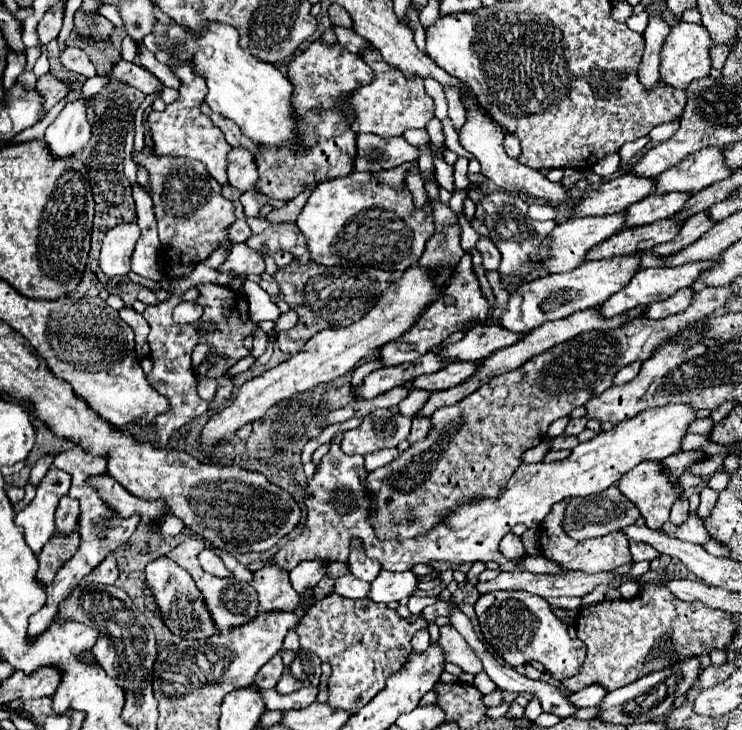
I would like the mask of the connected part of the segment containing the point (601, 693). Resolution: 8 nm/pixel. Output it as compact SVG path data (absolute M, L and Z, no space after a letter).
M594 684L594 686L582 688L580 692L568 694L568 702L576 708L588 708L588 706L598 706L604 696L606 696L606 690L598 688L598 684Z

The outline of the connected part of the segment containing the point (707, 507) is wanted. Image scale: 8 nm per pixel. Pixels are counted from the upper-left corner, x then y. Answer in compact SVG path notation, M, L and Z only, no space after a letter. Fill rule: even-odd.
M704 488L704 490L700 492L698 516L700 516L704 522L710 518L710 512L712 512L712 508L714 508L716 500L718 500L718 492L714 492L714 490L710 490L710 488Z

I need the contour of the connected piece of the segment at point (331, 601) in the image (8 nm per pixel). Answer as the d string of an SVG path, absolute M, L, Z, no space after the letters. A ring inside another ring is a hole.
M332 594L310 606L306 616L300 618L296 632L302 648L314 652L320 660L330 662L332 666L332 676L328 680L328 706L356 714L384 688L388 676L400 670L412 650L412 636L418 630L428 628L428 622L436 616L452 614L454 608L454 602L436 602L424 608L422 616L410 616L404 620L386 604L370 604L368 600L350 600L340 594Z

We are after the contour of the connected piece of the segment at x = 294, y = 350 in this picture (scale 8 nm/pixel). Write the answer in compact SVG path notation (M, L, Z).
M294 260L288 266L278 268L274 280L282 288L282 298L290 304L292 310L298 312L298 324L278 334L278 346L286 354L298 354L310 336L324 328L348 326L360 320L380 298L384 288L392 282L392 274L378 268L350 268L350 266L320 266L314 260L308 264L300 264Z

